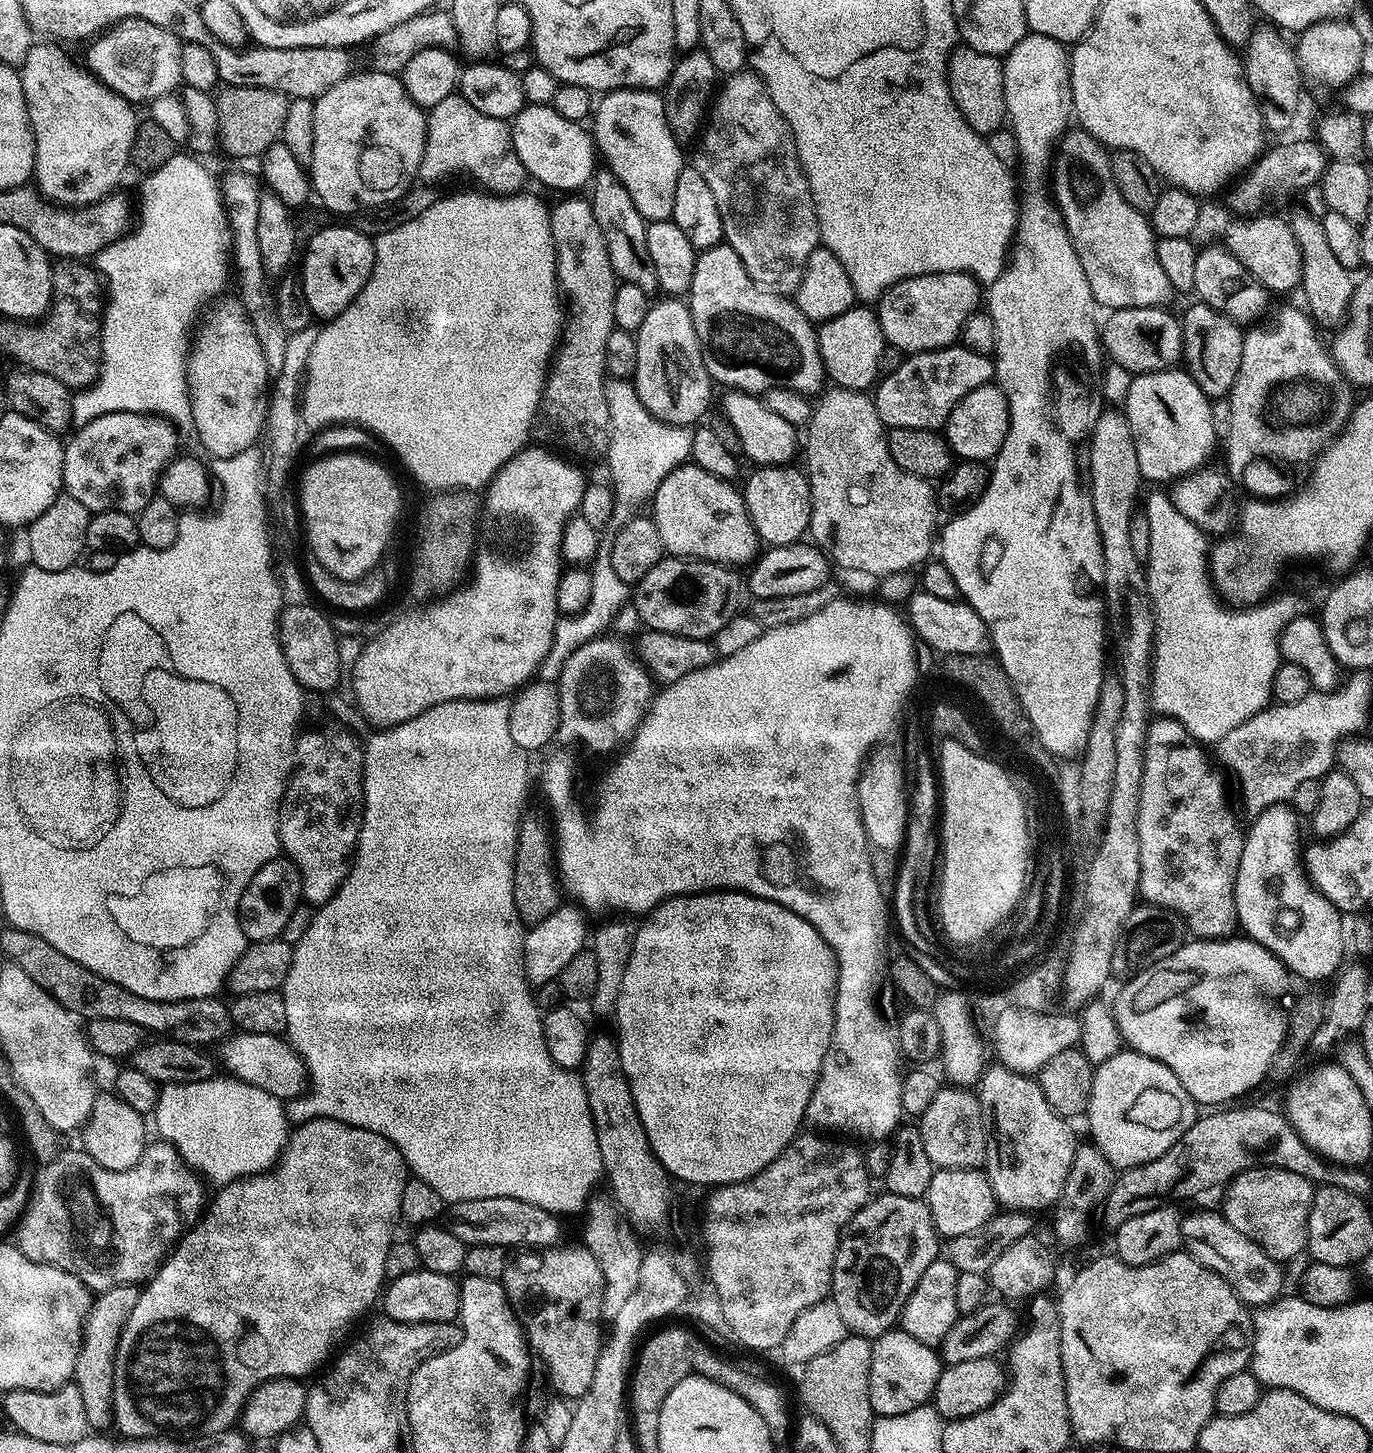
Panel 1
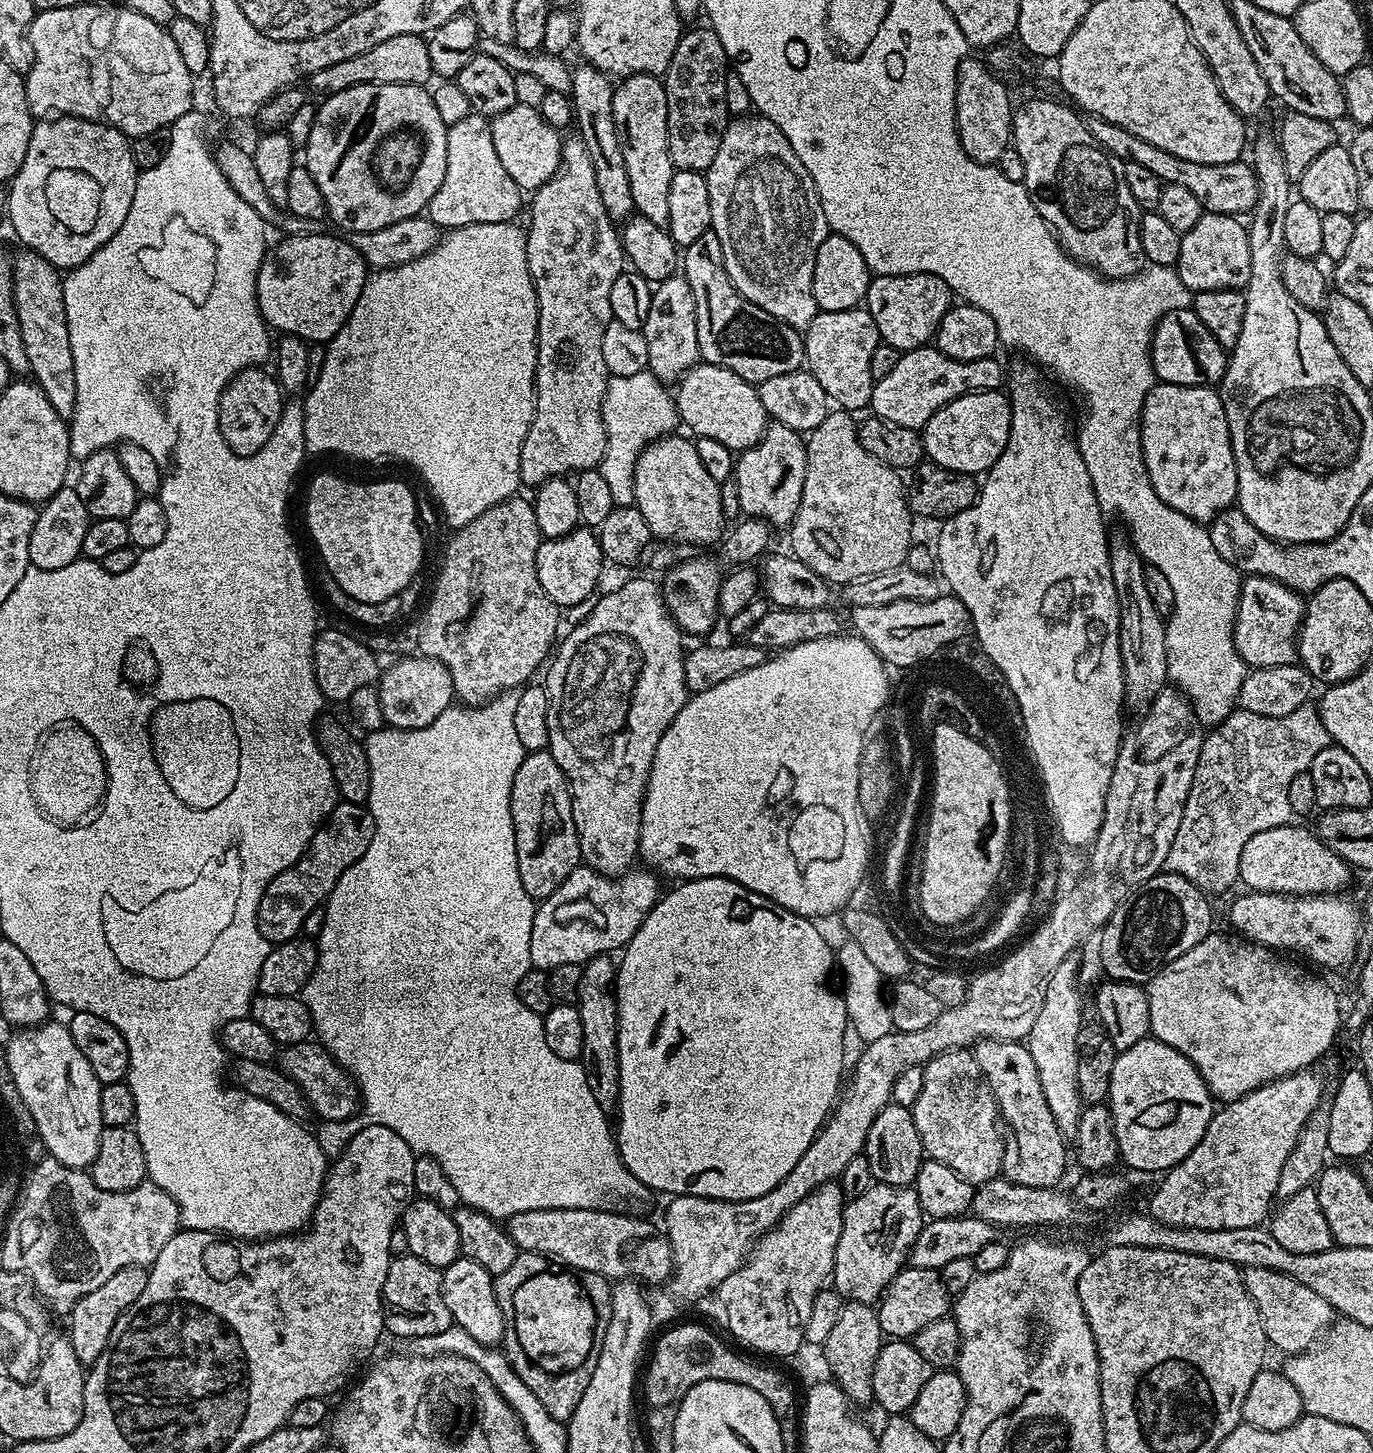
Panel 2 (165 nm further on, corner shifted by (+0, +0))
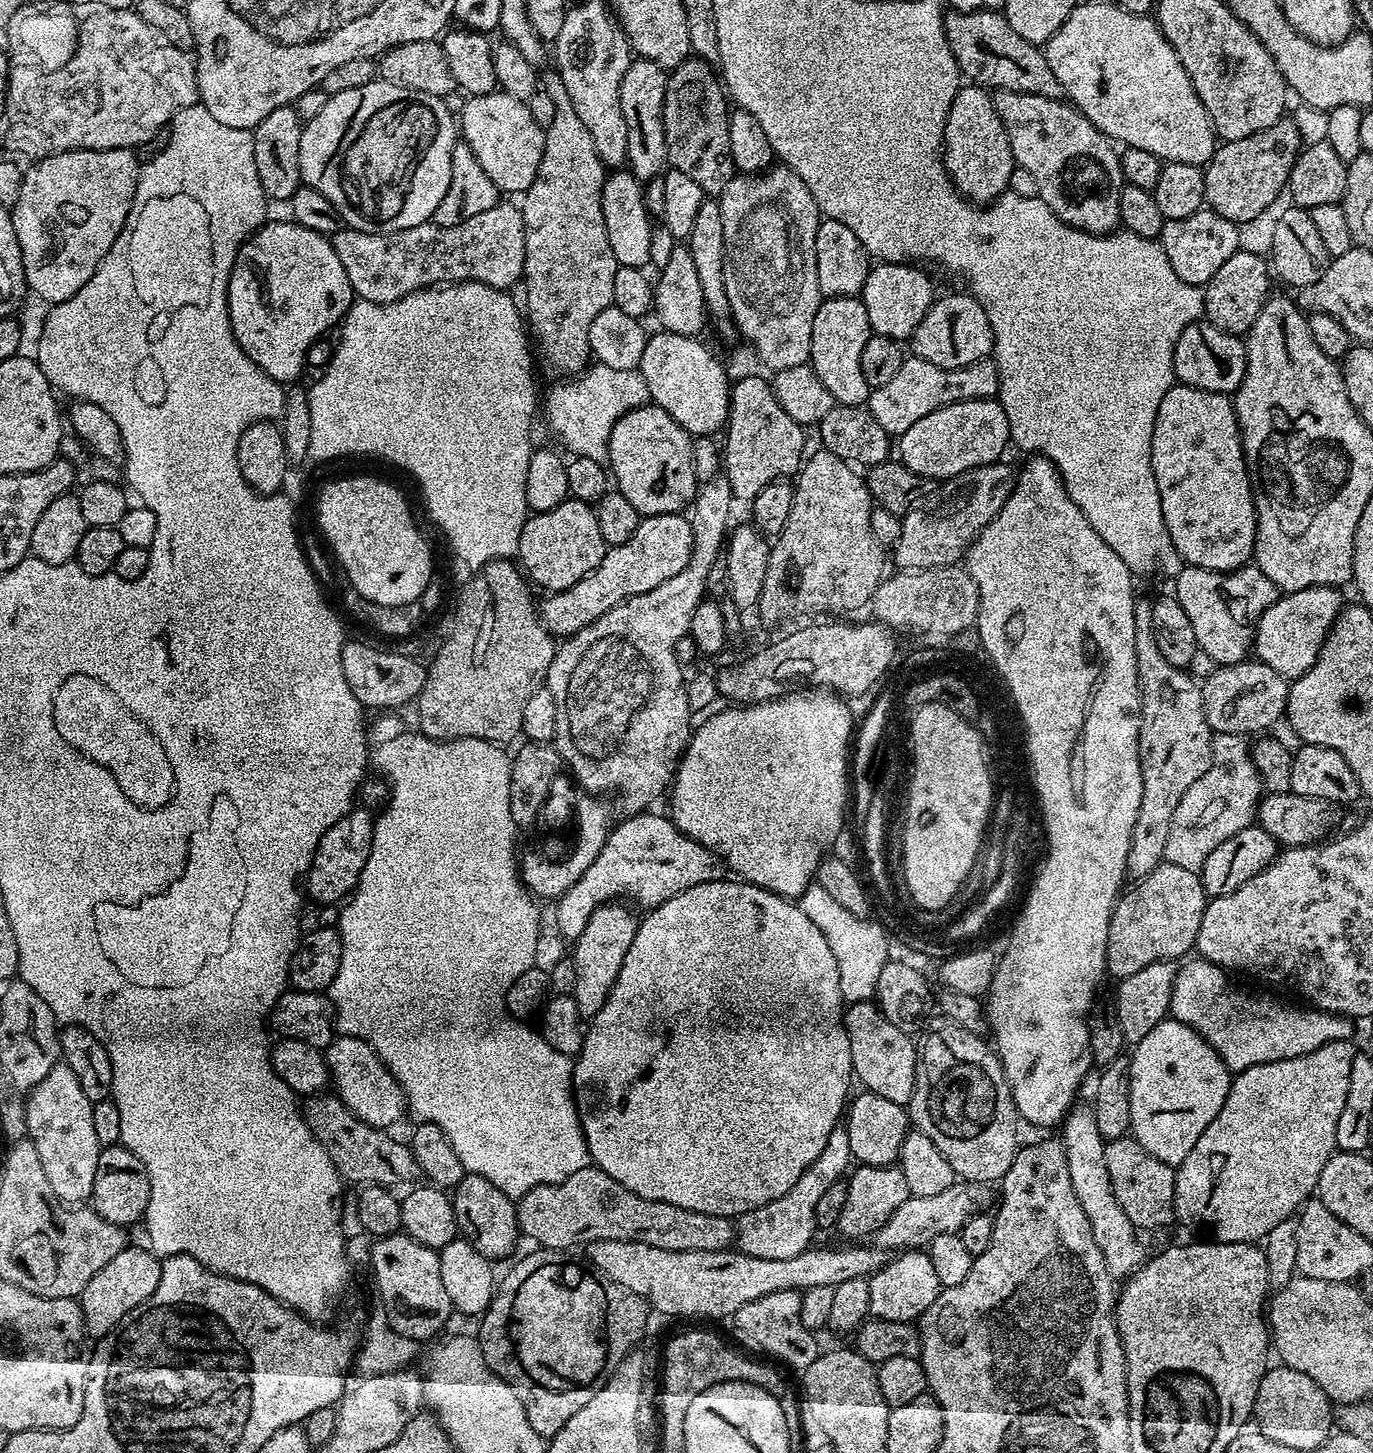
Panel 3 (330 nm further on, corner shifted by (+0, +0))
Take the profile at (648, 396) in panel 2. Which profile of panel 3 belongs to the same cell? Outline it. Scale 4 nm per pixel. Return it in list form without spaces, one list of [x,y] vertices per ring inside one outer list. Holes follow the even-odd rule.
[[[593,363],[575,378],[565,379],[564,384],[556,384],[548,392],[548,397],[542,400],[542,416],[548,419],[548,428],[560,435],[560,440],[569,448],[572,456],[594,458],[594,462],[604,464],[608,459],[608,439],[610,430],[614,430],[616,420],[622,418],[630,410],[642,407],[649,403],[650,397],[646,378],[642,378],[639,368],[630,370],[614,370],[605,364]]]

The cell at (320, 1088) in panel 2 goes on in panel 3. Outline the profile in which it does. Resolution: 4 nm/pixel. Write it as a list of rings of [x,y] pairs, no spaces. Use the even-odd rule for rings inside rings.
[[[340,1034],[330,1041],[323,1053],[335,1095],[359,1120],[375,1128],[388,1130],[391,1124],[398,1123],[406,1116],[404,1089],[393,1079],[388,1067],[380,1061],[369,1044],[353,1036]]]

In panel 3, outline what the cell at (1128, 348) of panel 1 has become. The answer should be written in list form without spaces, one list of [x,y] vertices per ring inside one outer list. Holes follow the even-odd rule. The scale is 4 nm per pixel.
[[[1207,322],[1194,323],[1182,330],[1182,338],[1174,346],[1174,371],[1177,381],[1207,392],[1235,393],[1246,374],[1245,341],[1240,336],[1218,330]]]

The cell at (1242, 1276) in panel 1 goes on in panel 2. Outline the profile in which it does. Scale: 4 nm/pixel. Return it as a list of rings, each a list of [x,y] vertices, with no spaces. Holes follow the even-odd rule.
[[[1245,1268],[1242,1275],[1244,1288],[1262,1318],[1264,1333],[1268,1335],[1269,1345],[1273,1349],[1281,1348],[1284,1354],[1307,1352],[1317,1343],[1316,1335],[1320,1331],[1323,1333],[1333,1323],[1334,1313],[1330,1302],[1314,1294],[1310,1286],[1302,1286],[1302,1282],[1269,1268]]]

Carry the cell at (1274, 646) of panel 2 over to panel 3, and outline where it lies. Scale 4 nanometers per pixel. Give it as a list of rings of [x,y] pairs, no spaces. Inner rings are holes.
[[[1255,566],[1234,572],[1210,572],[1205,568],[1181,567],[1174,577],[1176,601],[1186,610],[1194,629],[1196,647],[1211,658],[1213,665],[1240,664],[1249,659],[1254,648],[1254,629],[1262,614],[1280,599],[1279,588]]]

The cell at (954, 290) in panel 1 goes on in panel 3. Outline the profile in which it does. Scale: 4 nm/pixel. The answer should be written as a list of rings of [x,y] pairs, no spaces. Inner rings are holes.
[[[883,262],[869,267],[862,299],[866,306],[866,314],[870,314],[870,326],[875,335],[904,342],[911,337],[918,322],[922,322],[922,318],[930,310],[934,293],[931,278],[920,268],[923,267],[913,266],[911,263]]]

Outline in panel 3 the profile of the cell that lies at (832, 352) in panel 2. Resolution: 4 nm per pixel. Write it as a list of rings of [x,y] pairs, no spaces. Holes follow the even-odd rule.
[[[830,296],[821,299],[814,314],[810,363],[837,404],[867,405],[870,389],[866,378],[862,378],[862,350],[873,335],[870,314],[866,314],[863,299],[854,296]]]

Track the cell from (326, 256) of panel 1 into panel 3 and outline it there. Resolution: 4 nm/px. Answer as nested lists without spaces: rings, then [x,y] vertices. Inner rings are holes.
[[[294,222],[294,244],[290,238],[278,236],[260,236],[266,234],[263,226],[248,237],[247,244],[238,250],[234,270],[228,279],[228,313],[230,326],[236,340],[245,354],[261,368],[267,376],[281,382],[296,382],[304,372],[304,359],[308,356],[308,347],[323,332],[337,327],[348,313],[354,299],[350,278],[334,254],[334,246],[329,237],[321,232],[306,230],[306,226]]]

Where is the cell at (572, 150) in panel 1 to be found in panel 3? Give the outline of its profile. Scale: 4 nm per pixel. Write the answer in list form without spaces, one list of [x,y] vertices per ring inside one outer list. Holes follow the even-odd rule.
[[[502,91],[481,96],[468,96],[464,109],[458,112],[458,128],[463,143],[474,150],[478,162],[501,193],[523,194],[534,182],[538,166],[542,162],[544,129],[534,122],[527,103]]]

